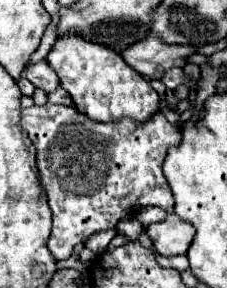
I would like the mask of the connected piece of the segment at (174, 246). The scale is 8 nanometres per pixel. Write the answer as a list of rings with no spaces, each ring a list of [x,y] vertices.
[[[171,212],[165,220],[147,226],[147,234],[153,240],[155,252],[169,258],[175,254],[187,254],[195,232],[191,230],[191,224],[183,222],[177,214]]]

